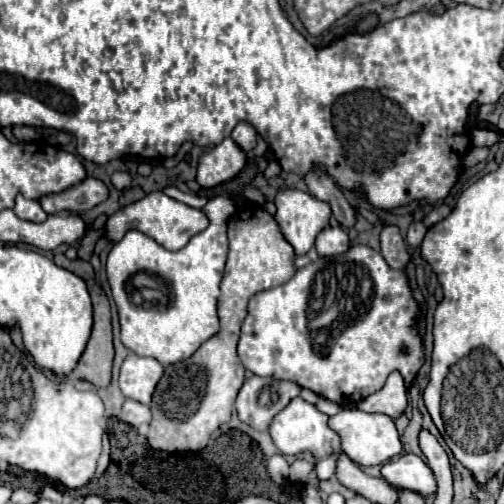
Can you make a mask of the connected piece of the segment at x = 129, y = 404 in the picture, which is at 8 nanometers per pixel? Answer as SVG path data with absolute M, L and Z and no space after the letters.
M127 399L127 401L123 403L123 407L121 407L121 419L123 419L125 423L129 423L131 427L137 429L137 427L149 423L151 411L149 411L147 405L141 405L141 403L137 403L137 401Z

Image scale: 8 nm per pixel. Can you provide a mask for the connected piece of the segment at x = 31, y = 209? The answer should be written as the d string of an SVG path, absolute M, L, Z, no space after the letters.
M17 195L13 211L15 211L15 215L17 215L19 219L25 219L25 221L41 223L41 221L47 219L47 213L41 209L39 201L35 201L35 199L27 199L27 197L23 197L23 195Z

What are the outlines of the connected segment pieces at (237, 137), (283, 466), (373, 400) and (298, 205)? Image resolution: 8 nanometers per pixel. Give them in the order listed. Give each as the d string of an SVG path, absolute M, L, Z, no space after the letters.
M239 123L231 131L231 139L247 153L247 151L251 151L257 145L257 131L249 123Z
M273 455L267 463L267 473L275 483L283 483L289 477L289 463L283 455Z
M393 371L385 385L375 391L373 395L365 397L361 403L357 403L357 407L361 411L373 411L373 413L385 413L389 417L397 417L405 411L407 407L407 389L405 389L405 381L401 377L399 371Z
M285 189L277 193L275 205L275 221L279 223L285 241L293 247L295 257L305 255L313 247L317 233L329 225L329 203L299 189Z

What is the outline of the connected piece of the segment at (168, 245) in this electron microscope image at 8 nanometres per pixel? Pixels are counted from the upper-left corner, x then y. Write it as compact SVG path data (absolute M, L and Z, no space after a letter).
M153 191L149 195L145 195L143 199L123 207L121 211L117 211L115 215L109 217L105 229L107 229L107 237L117 241L121 239L121 235L125 235L125 231L131 231L131 229L137 229L145 235L149 235L151 239L155 239L159 245L163 245L165 249L171 249L171 251L177 251L181 249L193 235L201 233L205 227L207 227L207 217L199 211L199 209L193 209L185 203L179 203L171 197L167 197L163 191Z

